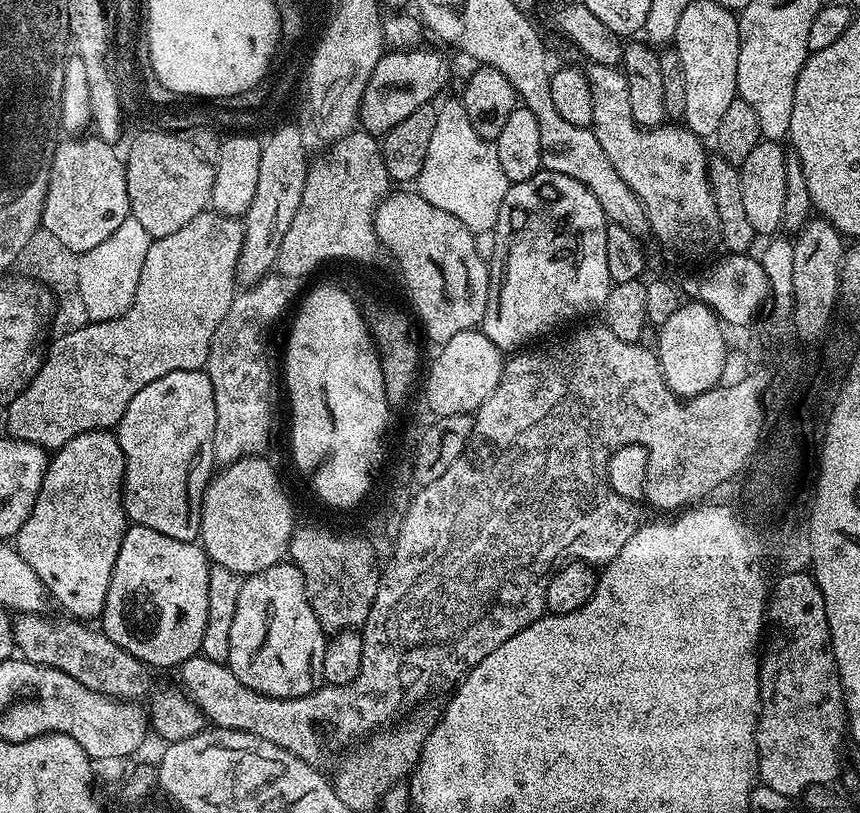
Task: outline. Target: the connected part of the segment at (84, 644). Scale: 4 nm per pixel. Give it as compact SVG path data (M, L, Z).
M20 614L15 617L12 626L15 651L23 659L62 670L66 674L70 674L70 678L82 682L82 686L90 686L90 690L98 690L98 694L113 696L115 700L143 701L142 698L147 694L152 680L148 677L150 675L149 669L142 661L131 656L126 650L122 650L122 646L110 642L110 638L104 635L103 631L96 629L95 632L92 626L87 623L68 618L65 619L66 622L63 624L60 620L47 620L46 617L47 615L44 614Z

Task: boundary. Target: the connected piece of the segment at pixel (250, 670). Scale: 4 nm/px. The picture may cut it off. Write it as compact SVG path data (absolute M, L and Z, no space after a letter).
M281 562L253 576L243 577L244 585L238 594L238 610L234 610L234 626L230 626L230 654L227 665L250 690L279 700L309 696L322 684L322 658L326 633L308 601L302 574L291 562Z

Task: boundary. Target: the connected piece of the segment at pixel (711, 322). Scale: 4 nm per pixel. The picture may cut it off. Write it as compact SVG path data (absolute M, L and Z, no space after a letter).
M701 302L681 303L678 310L674 310L671 318L666 318L666 322L659 325L654 343L656 357L660 359L660 369L665 378L665 384L672 391L673 395L679 398L691 398L710 391L711 388L720 384L722 378L722 366L726 366L726 358L730 351L728 340L724 337L725 325L712 308Z

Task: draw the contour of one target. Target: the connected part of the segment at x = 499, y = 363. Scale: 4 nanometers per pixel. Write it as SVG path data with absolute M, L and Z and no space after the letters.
M482 330L454 334L454 338L447 340L439 351L432 365L429 368L427 365L426 379L422 384L429 410L436 412L437 417L475 413L482 402L494 394L494 386L498 386L504 373L505 357Z

